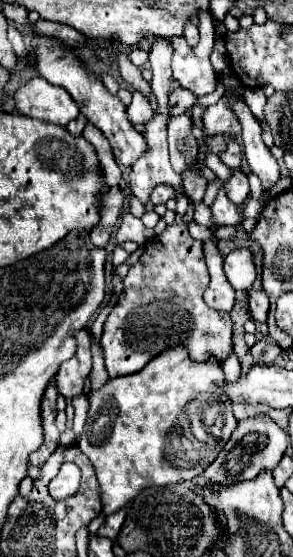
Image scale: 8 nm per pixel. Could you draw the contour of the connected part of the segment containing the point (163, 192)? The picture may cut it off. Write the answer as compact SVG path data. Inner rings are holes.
M158 185L154 191L152 191L152 195L150 195L150 201L154 203L154 205L158 205L158 203L166 203L168 199L172 199L176 193L174 193L174 187L170 187L170 185Z

